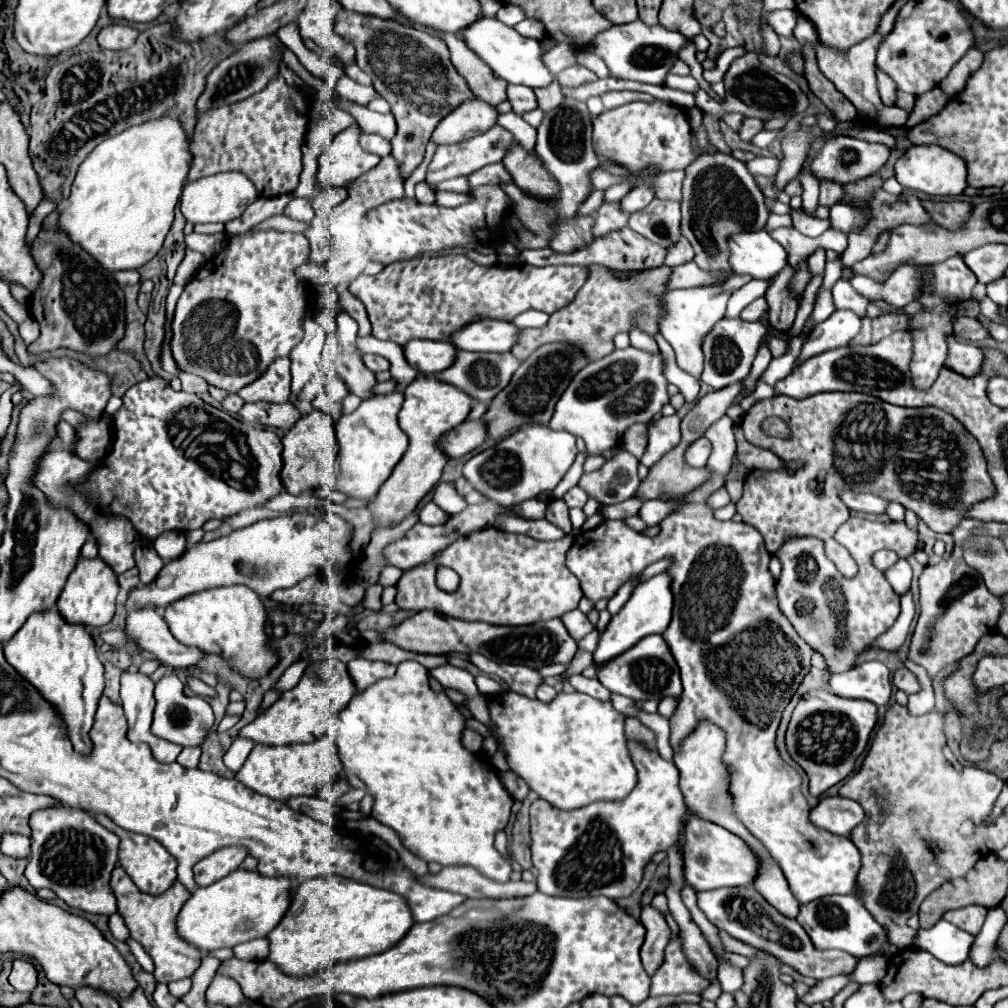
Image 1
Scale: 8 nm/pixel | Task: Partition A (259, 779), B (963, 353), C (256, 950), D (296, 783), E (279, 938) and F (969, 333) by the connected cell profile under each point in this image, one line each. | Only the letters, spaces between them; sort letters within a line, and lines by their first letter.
A D
B
C
E
F

